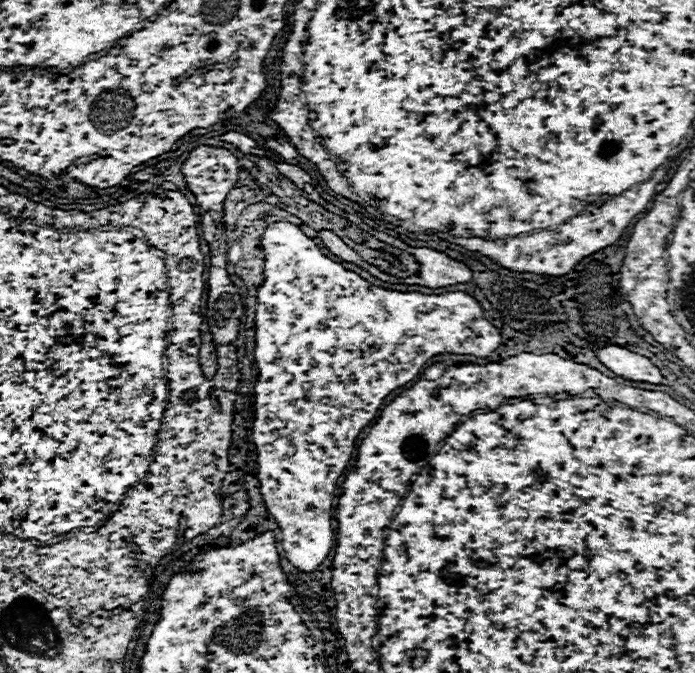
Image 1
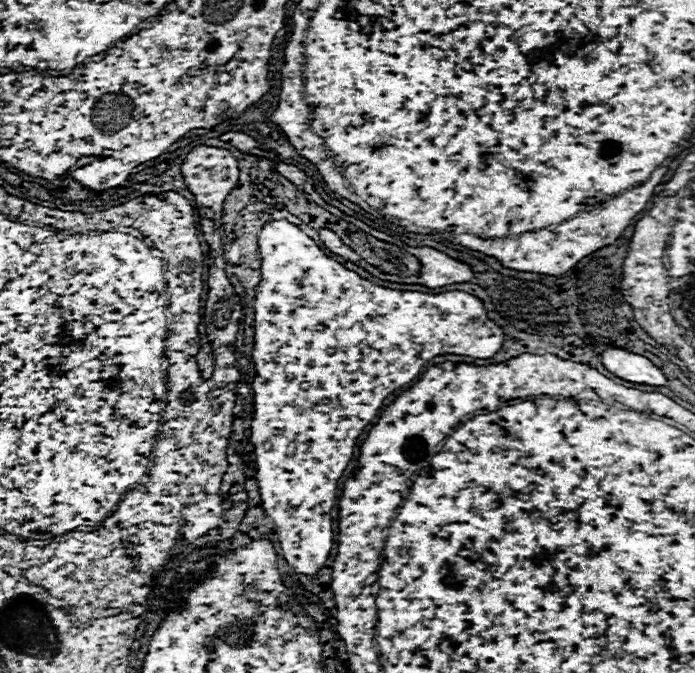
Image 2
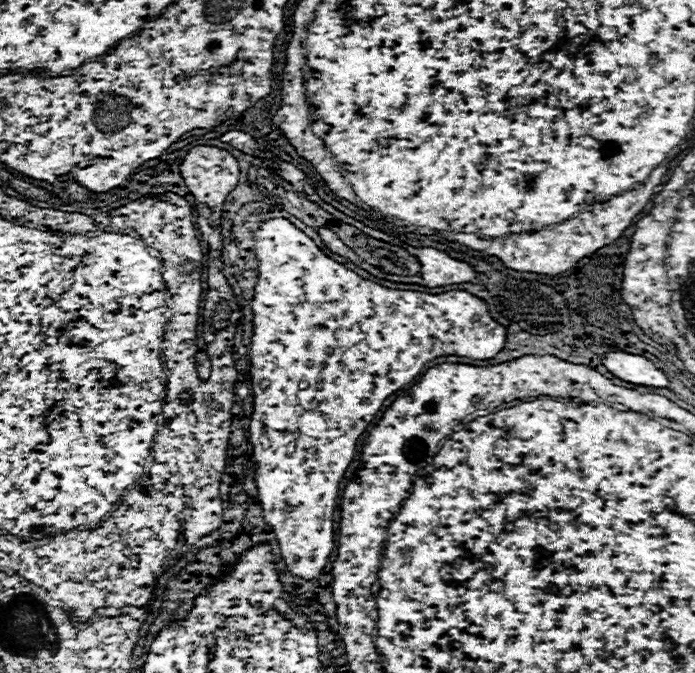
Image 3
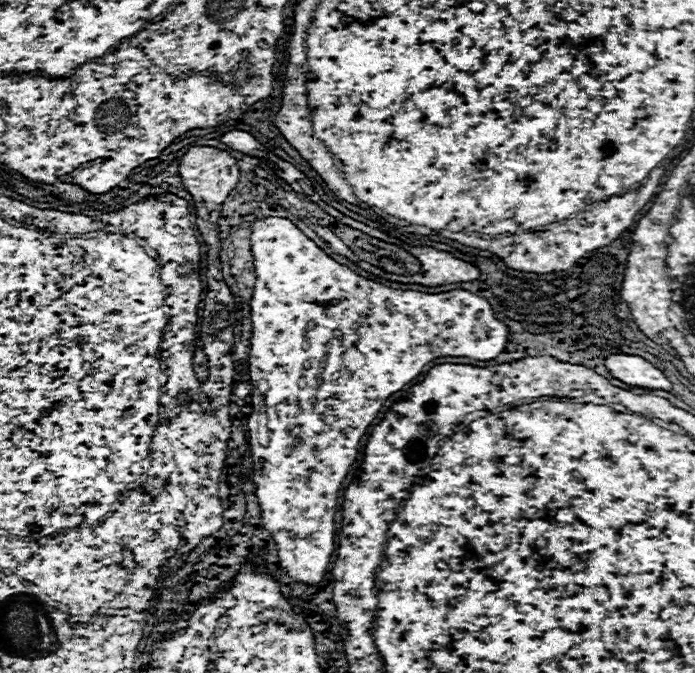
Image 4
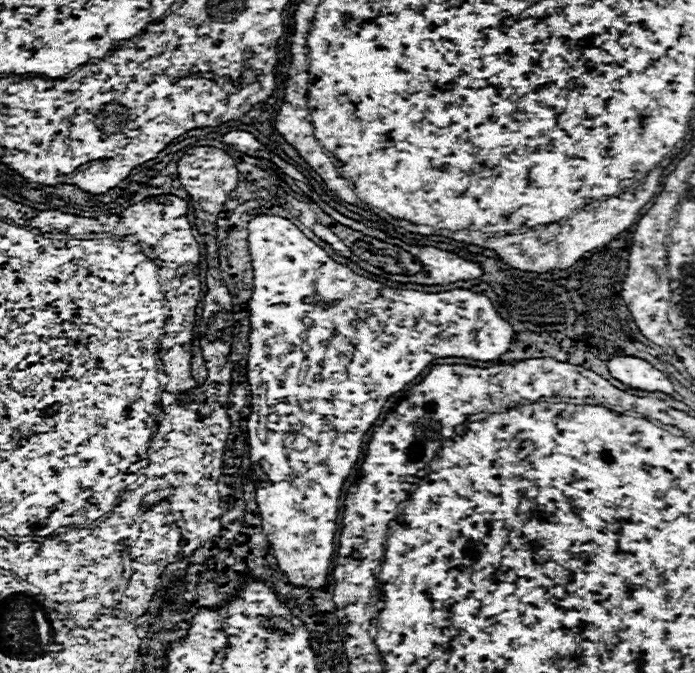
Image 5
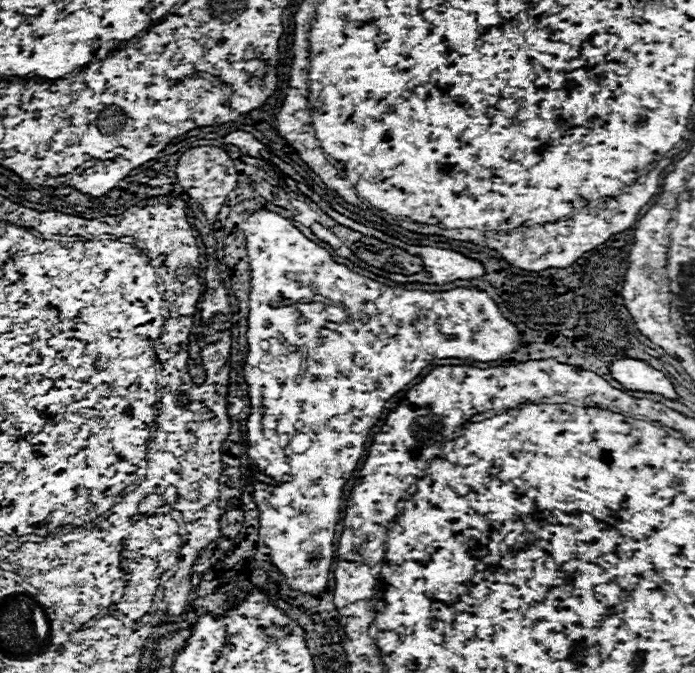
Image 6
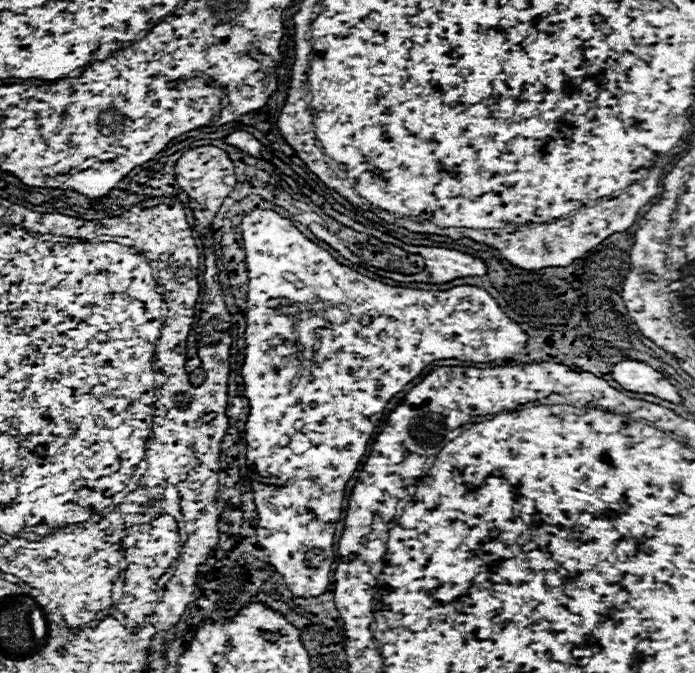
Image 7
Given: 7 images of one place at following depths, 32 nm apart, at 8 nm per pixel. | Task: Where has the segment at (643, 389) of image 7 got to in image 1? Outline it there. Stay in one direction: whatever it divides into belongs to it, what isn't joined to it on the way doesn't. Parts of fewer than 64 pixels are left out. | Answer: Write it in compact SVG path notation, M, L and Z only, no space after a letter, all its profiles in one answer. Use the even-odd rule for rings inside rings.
M610 344L610 346L598 348L594 352L606 368L610 368L612 372L616 372L618 376L622 376L626 380L650 382L650 384L662 384L662 380L664 380L660 370L646 356L636 354L624 346Z

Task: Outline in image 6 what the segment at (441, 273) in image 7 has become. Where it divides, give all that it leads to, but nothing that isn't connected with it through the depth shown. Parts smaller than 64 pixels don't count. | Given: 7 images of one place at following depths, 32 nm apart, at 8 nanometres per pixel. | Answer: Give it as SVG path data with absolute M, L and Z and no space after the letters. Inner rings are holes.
M422 246L424 270L412 276L420 284L448 284L454 280L468 280L484 276L484 266L454 250ZM430 250L430 252L428 252Z

